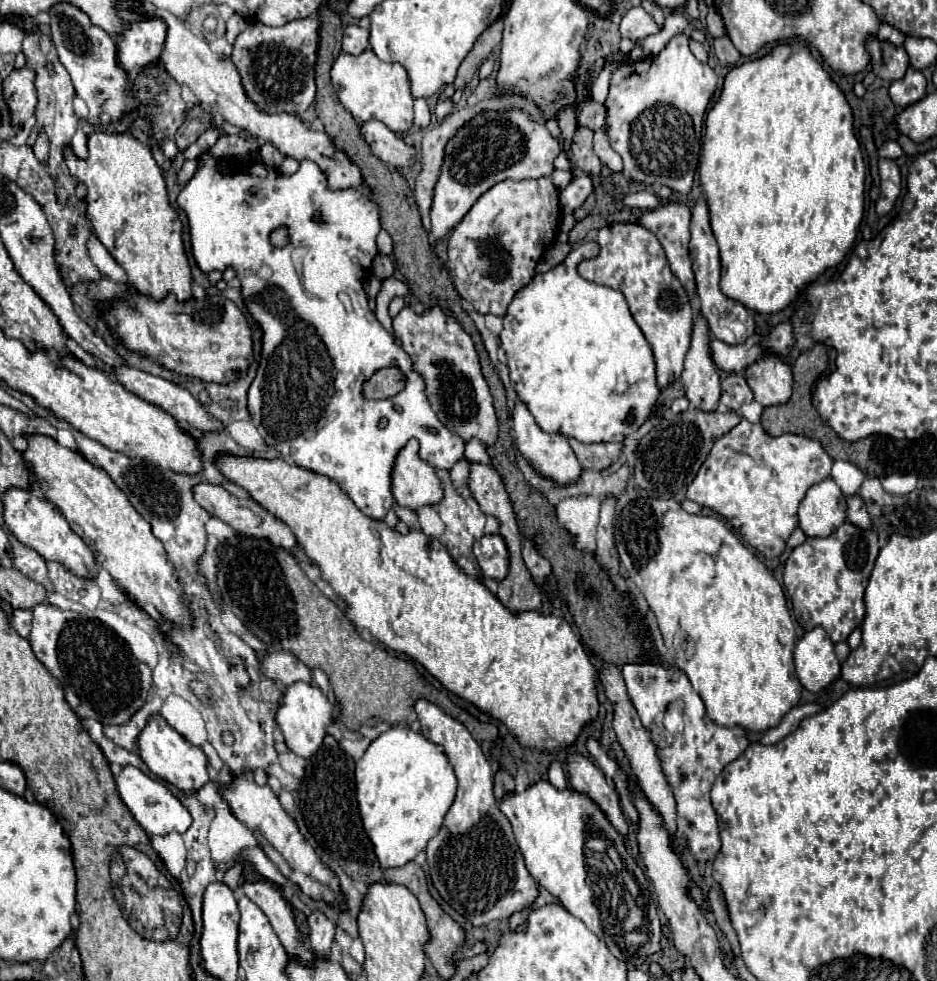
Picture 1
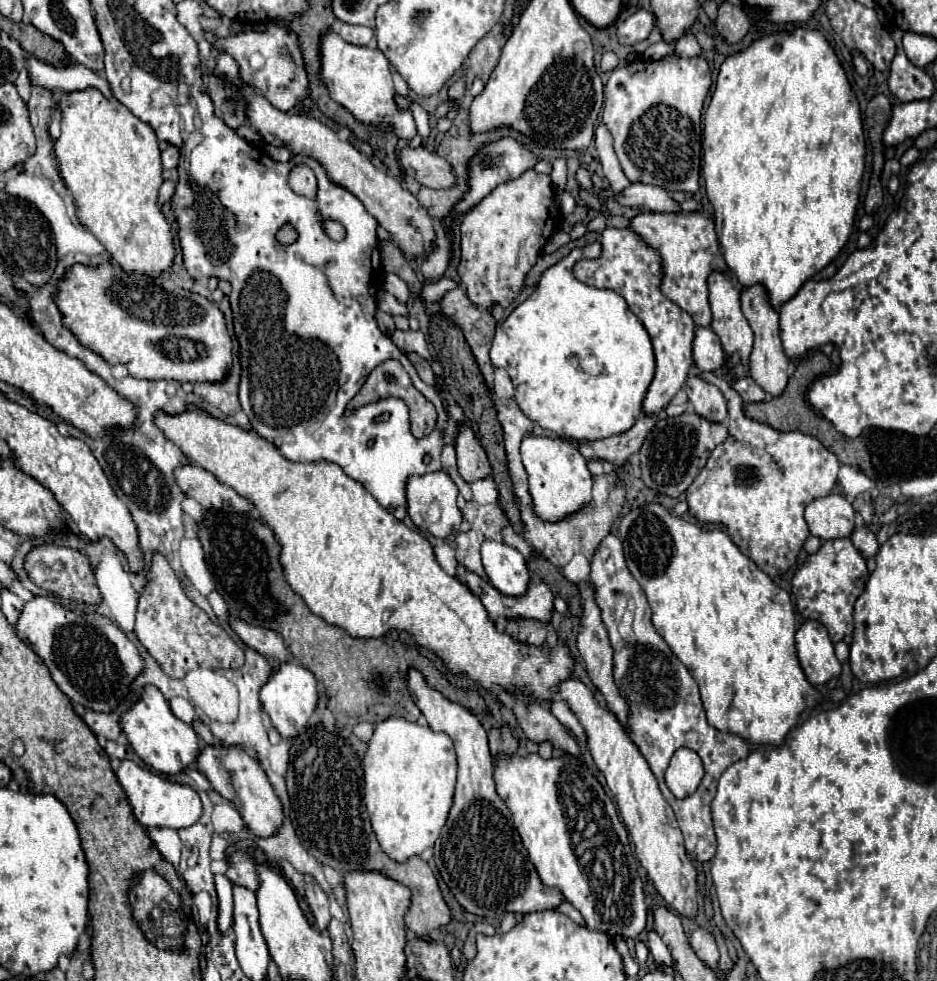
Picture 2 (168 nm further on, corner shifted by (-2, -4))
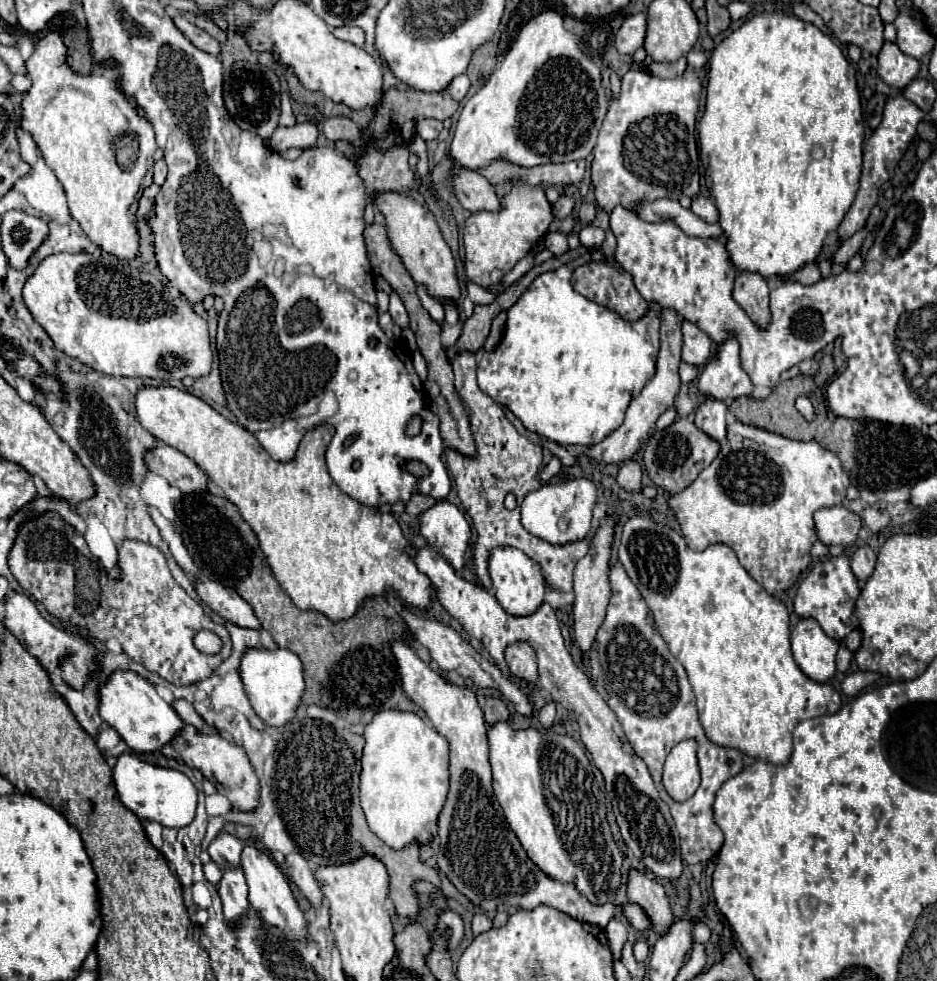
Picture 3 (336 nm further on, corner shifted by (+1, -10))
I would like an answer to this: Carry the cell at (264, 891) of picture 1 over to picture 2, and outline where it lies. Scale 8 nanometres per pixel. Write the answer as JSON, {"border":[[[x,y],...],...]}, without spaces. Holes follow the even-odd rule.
{"border":[[[243,853],[233,855],[225,875],[229,877],[229,881],[233,885],[245,885],[245,889],[249,889],[253,893],[257,893],[257,889],[259,889],[259,877],[257,877],[255,863],[251,857],[247,857]]]}

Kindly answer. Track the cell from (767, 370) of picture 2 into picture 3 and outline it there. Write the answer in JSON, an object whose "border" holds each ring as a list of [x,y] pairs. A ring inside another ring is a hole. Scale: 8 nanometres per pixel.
{"border":[[[738,271],[736,281],[734,281],[734,301],[746,311],[746,315],[758,323],[758,325],[768,325],[770,321],[770,309],[768,309],[768,281],[750,271]]]}

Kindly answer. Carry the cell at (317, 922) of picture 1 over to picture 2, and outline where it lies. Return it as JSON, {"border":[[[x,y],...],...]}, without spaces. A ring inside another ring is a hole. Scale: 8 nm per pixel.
{"border":[[[303,877],[303,879],[305,879],[305,887],[307,887],[307,903],[315,915],[315,927],[319,931],[325,931],[329,927],[329,921],[331,921],[329,899],[311,877]]]}

